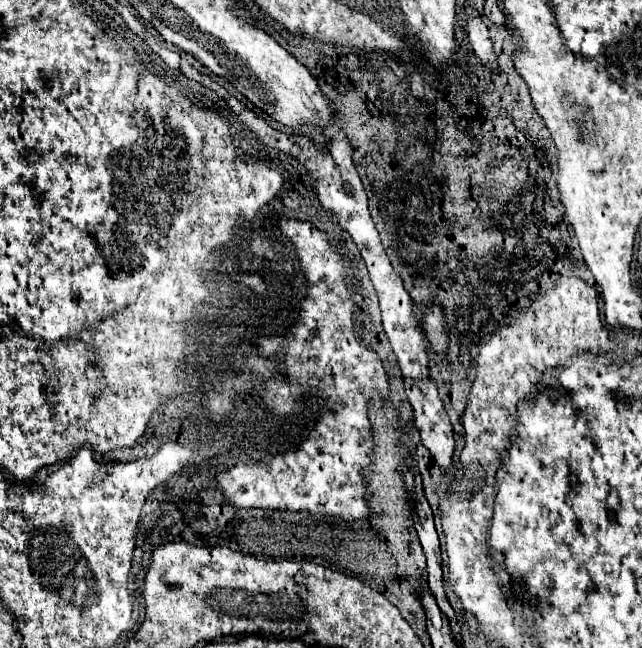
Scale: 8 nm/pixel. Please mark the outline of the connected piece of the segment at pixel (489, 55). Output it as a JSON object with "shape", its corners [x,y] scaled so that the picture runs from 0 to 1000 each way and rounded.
{"shape":[[[735,28],[729,31],[729,59],[732,59],[732,68],[738,74],[738,83],[748,90],[748,96],[763,105],[766,111],[776,111],[776,86],[769,80],[769,68],[760,56],[760,43],[757,37],[748,31],[748,28]]]}

